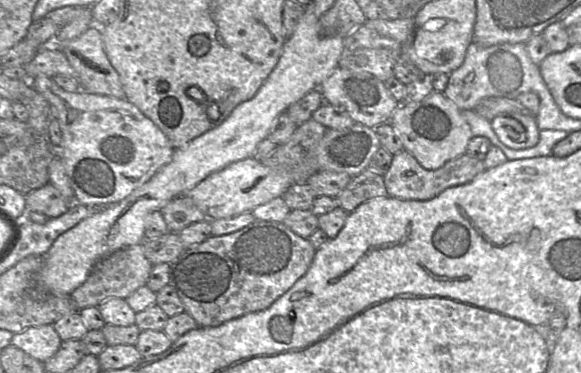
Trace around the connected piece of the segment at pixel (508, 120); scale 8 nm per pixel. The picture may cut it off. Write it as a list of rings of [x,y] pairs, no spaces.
[[[502,113],[491,120],[491,127],[498,139],[514,150],[527,149],[539,141],[536,117],[520,113]]]

